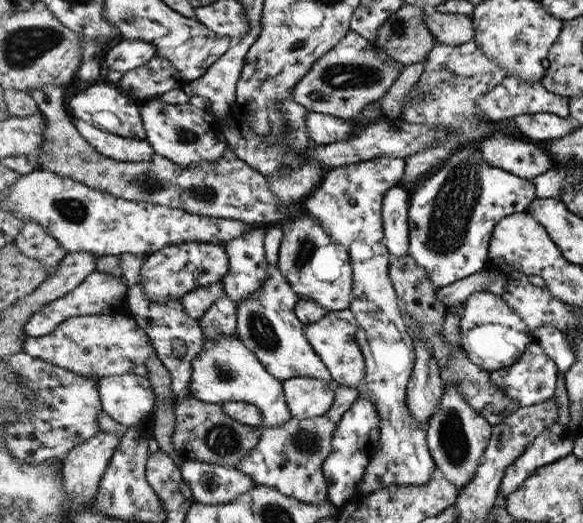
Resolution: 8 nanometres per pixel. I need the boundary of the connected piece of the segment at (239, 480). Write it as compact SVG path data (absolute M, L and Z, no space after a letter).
M185 458L182 472L193 488L195 499L211 505L233 502L256 485L254 479L235 466L220 466L205 460Z

